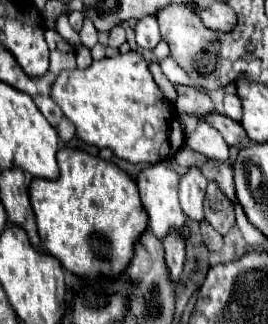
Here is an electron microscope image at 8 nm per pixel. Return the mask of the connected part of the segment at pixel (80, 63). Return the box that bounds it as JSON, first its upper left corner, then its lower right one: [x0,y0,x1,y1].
[75,45,93,69]

